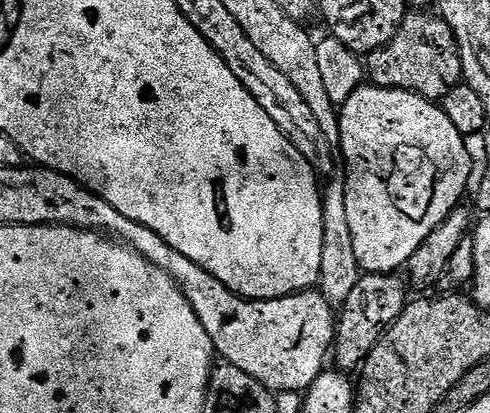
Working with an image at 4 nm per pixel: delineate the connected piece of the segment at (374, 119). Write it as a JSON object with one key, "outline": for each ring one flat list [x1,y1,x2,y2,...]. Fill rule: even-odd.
{"outline":[[374,85,358,87,353,93,353,97,349,97,349,101,345,101,338,108,337,114,339,117,339,143,341,148,343,147,344,157,347,158,345,217,349,220,349,230,353,233,353,249,357,253,357,261,360,268,369,275,389,275,398,272,400,269,406,268,413,253,417,253,417,249,421,249,421,241,425,241,425,237,429,237,429,233,433,233,433,229,437,229,443,224,445,217,449,217,449,213,460,206,462,199,459,198,464,198,470,171,473,168,473,162,471,162,473,155,467,149,468,140,449,121,449,117,446,116,438,102,401,89,385,89]]}

